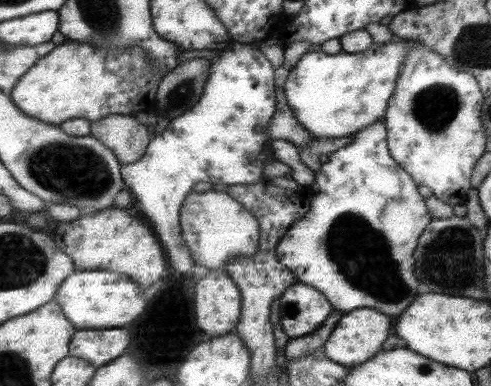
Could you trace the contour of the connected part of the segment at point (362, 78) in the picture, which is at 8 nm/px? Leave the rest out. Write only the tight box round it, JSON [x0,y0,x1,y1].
[286,39,420,139]

